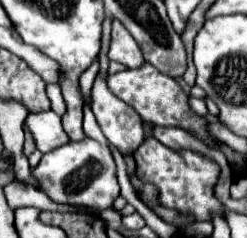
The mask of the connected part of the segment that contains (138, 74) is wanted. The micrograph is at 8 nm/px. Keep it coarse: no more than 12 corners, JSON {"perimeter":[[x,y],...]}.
{"perimeter":[[152,64],[110,74],[110,92],[158,126],[208,142],[188,94]]}

